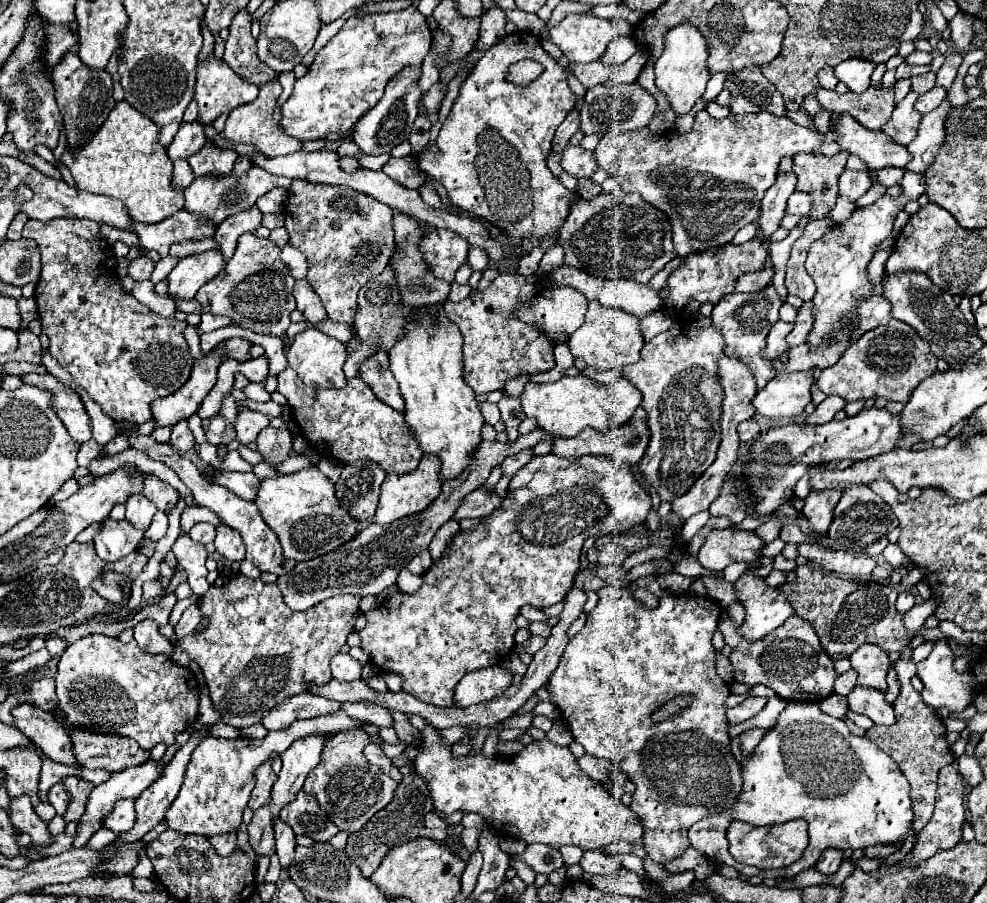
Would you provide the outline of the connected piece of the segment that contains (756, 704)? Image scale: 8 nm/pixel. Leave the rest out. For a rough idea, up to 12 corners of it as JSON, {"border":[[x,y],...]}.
{"border":[[747,698],[727,710],[729,724],[753,718],[765,708],[767,698]]}

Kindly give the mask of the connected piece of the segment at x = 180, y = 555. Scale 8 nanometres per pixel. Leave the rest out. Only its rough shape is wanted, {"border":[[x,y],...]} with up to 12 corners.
{"border":[[187,532],[173,544],[173,554],[187,570],[197,596],[209,590],[207,550]]}

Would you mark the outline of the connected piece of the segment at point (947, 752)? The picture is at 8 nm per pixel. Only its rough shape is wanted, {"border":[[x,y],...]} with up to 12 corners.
{"border":[[904,648],[894,663],[895,724],[865,732],[911,784],[913,828],[935,808],[937,774],[955,760],[947,728],[911,686]]}

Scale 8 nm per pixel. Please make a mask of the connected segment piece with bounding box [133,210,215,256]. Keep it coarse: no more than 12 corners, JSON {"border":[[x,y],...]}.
{"border":[[179,210],[157,224],[133,222],[145,250],[213,236],[215,226]]}

